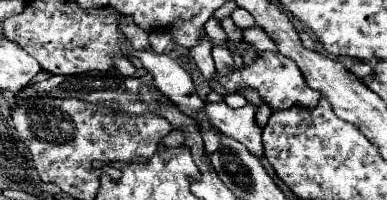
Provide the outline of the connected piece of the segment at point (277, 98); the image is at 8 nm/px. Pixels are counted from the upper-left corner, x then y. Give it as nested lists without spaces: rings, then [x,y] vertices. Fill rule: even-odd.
[[[260,53],[260,55],[254,59],[252,65],[244,65],[242,69],[236,69],[230,77],[220,77],[220,75],[216,75],[214,79],[220,81],[222,87],[228,89],[228,91],[238,91],[240,87],[254,87],[254,89],[258,89],[260,97],[262,97],[264,101],[268,101],[274,111],[278,111],[278,109],[288,109],[288,107],[292,107],[292,105],[316,107],[318,99],[322,97],[320,91],[308,87],[308,83],[304,81],[304,75],[302,75],[302,71],[296,67],[296,63],[290,61],[288,57],[280,55],[280,53]]]

